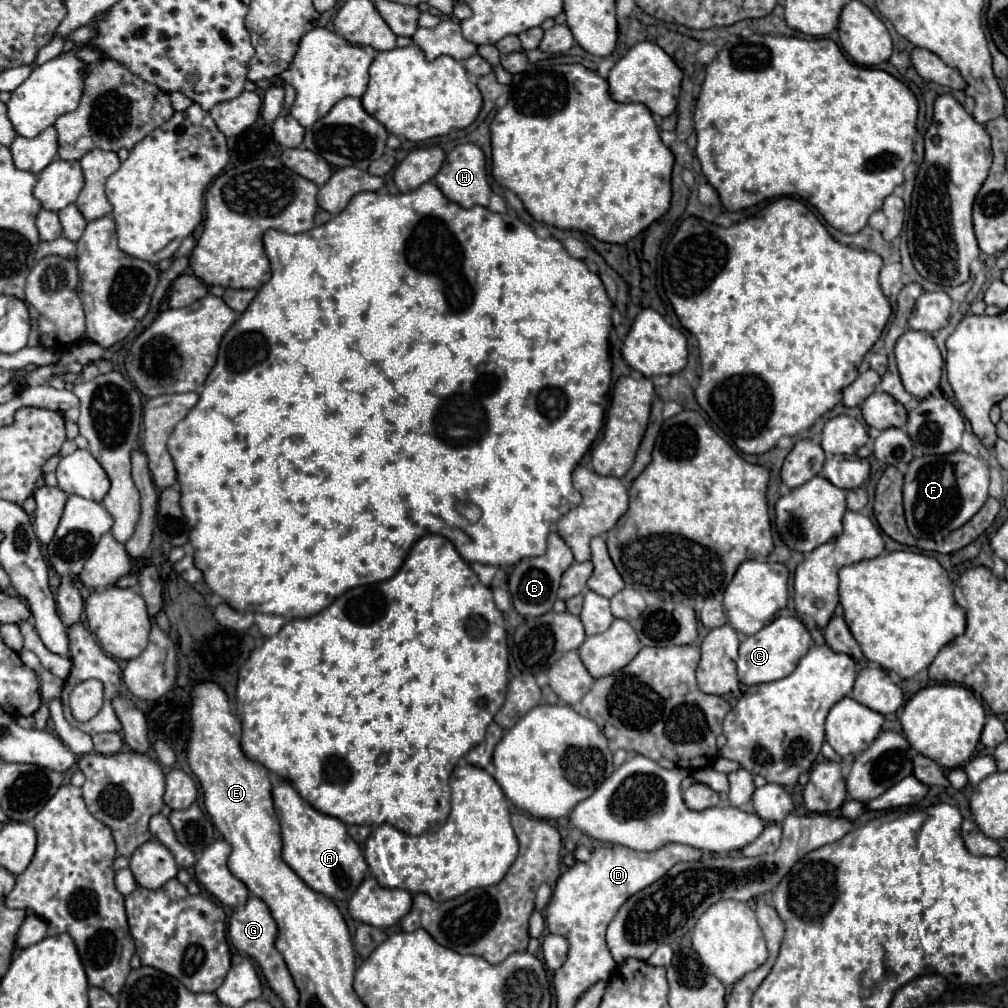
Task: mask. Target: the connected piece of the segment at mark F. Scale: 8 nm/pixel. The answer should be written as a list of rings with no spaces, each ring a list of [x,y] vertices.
[[[963,451],[949,455],[929,455],[919,457],[909,463],[903,485],[903,505],[905,519],[911,535],[923,537],[945,537],[951,531],[965,525],[987,501],[989,487],[989,467],[983,459],[973,457]]]

